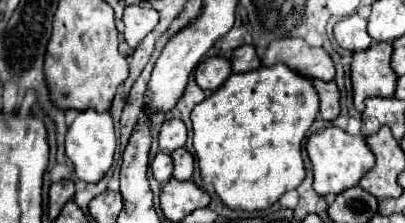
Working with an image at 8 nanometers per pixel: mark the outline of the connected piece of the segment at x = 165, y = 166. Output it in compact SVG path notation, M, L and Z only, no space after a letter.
M158 151L156 157L154 157L154 161L152 161L152 165L150 165L150 169L152 169L152 177L160 185L164 185L172 177L172 157L166 155L166 153L162 153L162 151Z

